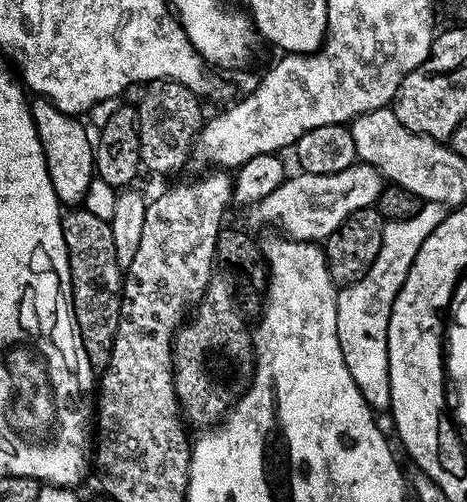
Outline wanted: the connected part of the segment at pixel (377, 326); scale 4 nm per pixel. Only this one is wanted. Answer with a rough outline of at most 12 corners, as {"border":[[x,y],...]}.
{"border":[[445,205],[386,222],[380,252],[338,290],[336,336],[360,396],[385,411],[388,320]]}

